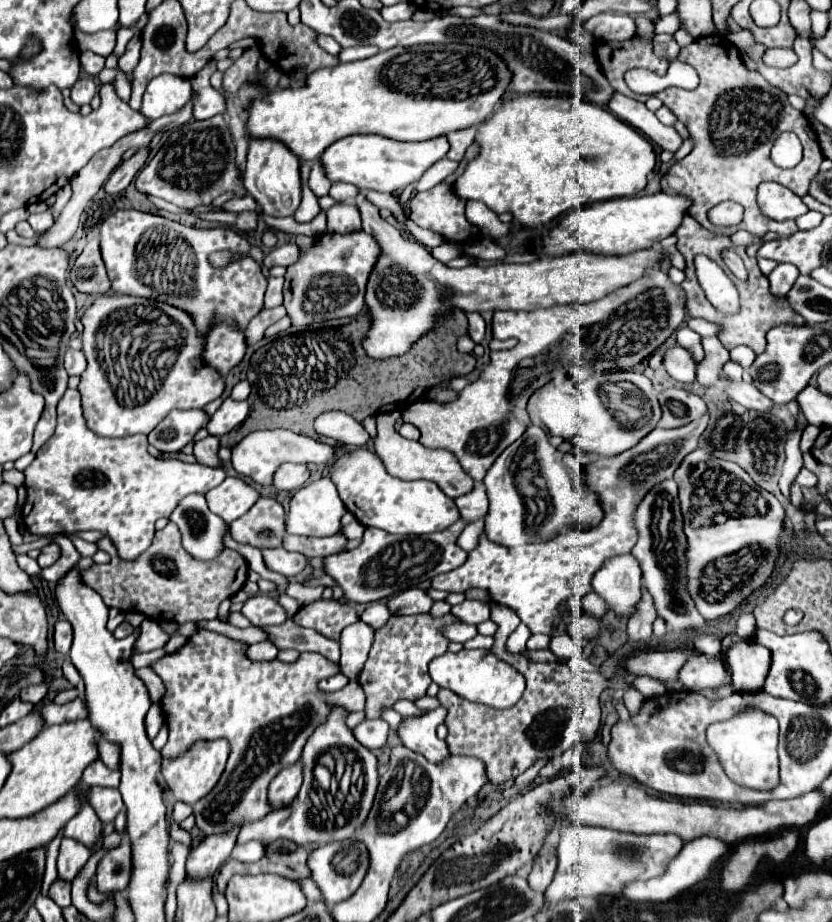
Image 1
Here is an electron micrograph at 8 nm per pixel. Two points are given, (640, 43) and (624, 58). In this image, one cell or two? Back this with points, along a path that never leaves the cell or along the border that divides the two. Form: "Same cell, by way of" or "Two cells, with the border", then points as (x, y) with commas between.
Same cell, by way of (633, 52)

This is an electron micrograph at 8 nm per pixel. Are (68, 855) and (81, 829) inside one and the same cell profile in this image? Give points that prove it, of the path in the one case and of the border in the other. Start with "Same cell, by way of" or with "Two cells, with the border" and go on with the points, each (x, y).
Two cells, with the border (64, 837), (77, 840), (77, 842), (86, 844), (88, 847), (92, 847), (92, 845), (95, 845), (95, 842), (97, 842), (99, 836), (102, 833)

